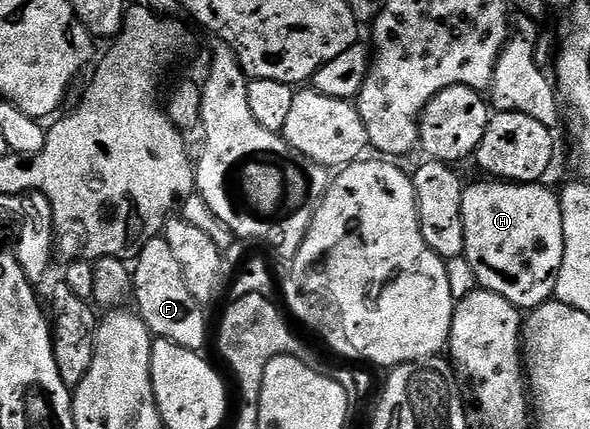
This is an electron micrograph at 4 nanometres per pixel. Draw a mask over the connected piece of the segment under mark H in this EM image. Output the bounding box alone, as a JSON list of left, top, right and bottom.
[462,179,564,311]

